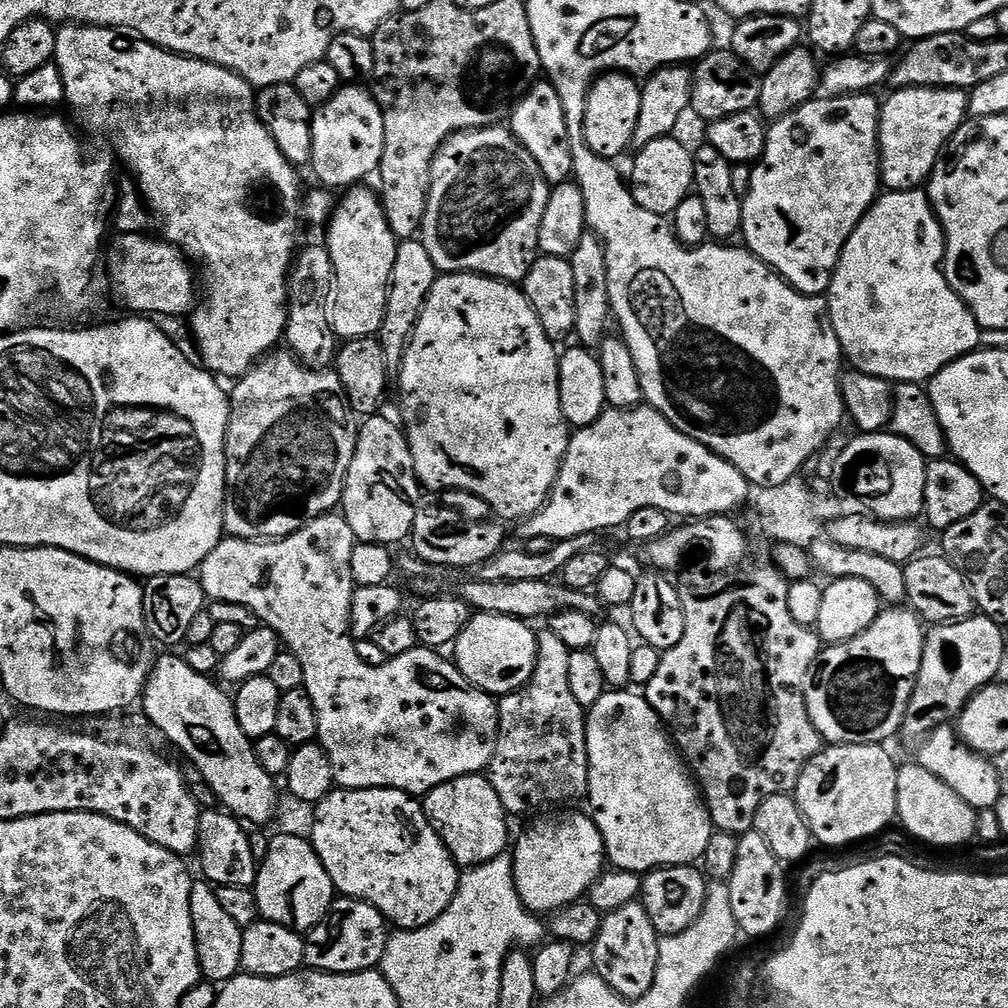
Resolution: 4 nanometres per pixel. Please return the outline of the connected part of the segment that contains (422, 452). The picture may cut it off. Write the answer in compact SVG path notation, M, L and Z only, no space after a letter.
M475 272L437 275L430 294L424 299L424 309L420 312L408 347L404 350L404 361L399 366L398 375L401 386L408 388L408 393L404 396L408 409L404 412L403 423L407 425L406 435L414 458L414 470L425 489L433 488L434 491L440 492L443 488L457 488L460 492L469 492L470 495L485 500L504 522L523 522L548 501L552 488L556 485L570 435L570 426L562 414L560 401L560 358L557 345L548 337L546 330L542 330L542 322L538 322L534 306L530 306L523 291L515 283L494 280L491 276L477 276Z

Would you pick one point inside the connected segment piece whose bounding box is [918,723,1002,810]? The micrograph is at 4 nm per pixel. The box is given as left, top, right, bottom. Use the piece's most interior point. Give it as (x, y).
(971, 775)

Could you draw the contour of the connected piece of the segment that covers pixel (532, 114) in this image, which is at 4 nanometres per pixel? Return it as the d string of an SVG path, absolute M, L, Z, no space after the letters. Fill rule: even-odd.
M551 82L533 84L532 89L518 101L516 107L510 113L510 131L518 137L523 148L530 150L530 158L534 158L534 162L538 162L538 166L549 185L563 184L572 176L572 147L568 141L566 114L562 110L562 98Z

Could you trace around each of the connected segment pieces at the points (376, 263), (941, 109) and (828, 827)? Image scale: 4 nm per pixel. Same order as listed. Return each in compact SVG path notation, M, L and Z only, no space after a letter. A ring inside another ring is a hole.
M353 186L347 189L343 193L344 201L341 204L339 201L335 205L332 219L326 225L326 231L328 231L326 247L336 271L336 295L332 310L332 325L341 341L357 340L363 336L375 337L379 333L384 321L388 283L390 274L394 270L394 258L396 257L398 241L386 222L381 197L377 193L375 196L370 189L364 187L368 186Z
M898 88L880 106L880 178L885 189L911 192L932 175L948 141L969 115L969 93L959 88Z
M833 744L821 750L821 752L800 771L800 777L796 783L794 799L796 805L802 810L802 814L810 826L817 845L825 844L828 848L840 848L843 844L854 843L855 840L868 840L871 836L878 835L891 820L895 821L897 819L896 799L898 798L898 774L896 773L896 769L898 764L897 761L892 761L892 756L886 749L887 747L885 747L884 744Z

